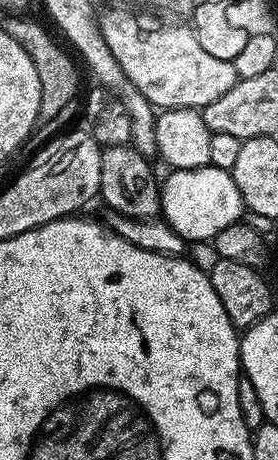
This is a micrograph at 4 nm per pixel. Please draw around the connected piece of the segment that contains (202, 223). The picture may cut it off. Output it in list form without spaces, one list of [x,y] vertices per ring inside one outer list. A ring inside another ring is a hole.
[[[206,166],[203,168],[178,168],[168,174],[170,176],[166,180],[164,177],[163,183],[160,185],[160,215],[165,223],[170,224],[186,242],[193,242],[193,240],[212,241],[213,236],[219,234],[221,230],[242,219],[243,205],[241,195],[239,194],[239,186],[235,186],[233,181],[232,171]]]

